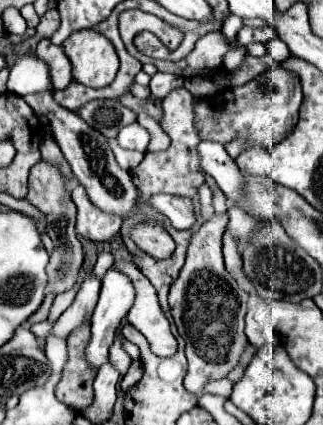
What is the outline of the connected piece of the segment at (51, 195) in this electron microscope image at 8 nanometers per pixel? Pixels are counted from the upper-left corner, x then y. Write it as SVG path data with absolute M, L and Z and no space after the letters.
M39 161L39 165L35 165L31 169L31 185L29 185L29 193L27 193L25 199L47 217L47 235L53 241L53 251L49 253L49 263L47 263L49 291L57 295L57 293L73 289L77 285L79 269L81 269L81 263L83 263L83 249L81 249L81 243L75 237L77 207L71 201L69 187L63 183L63 175L57 171L57 167L49 165L45 161Z

